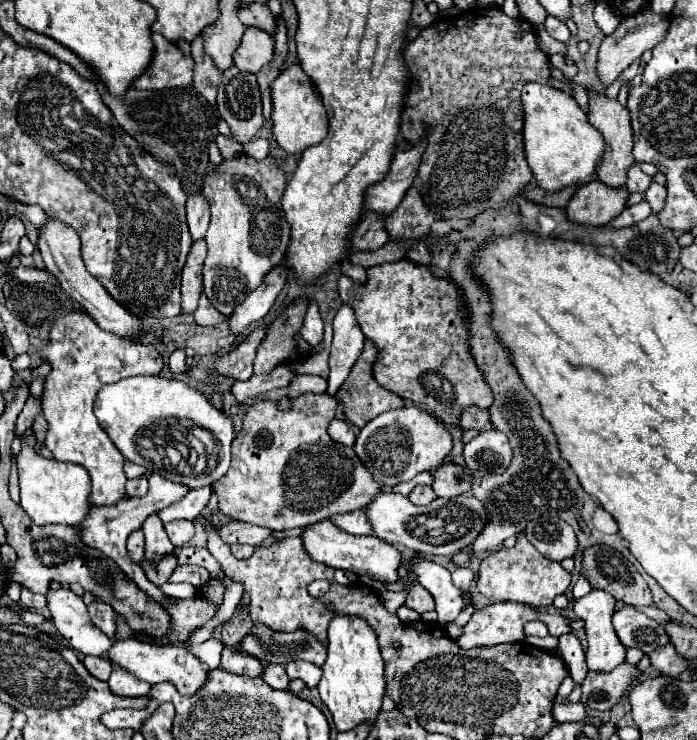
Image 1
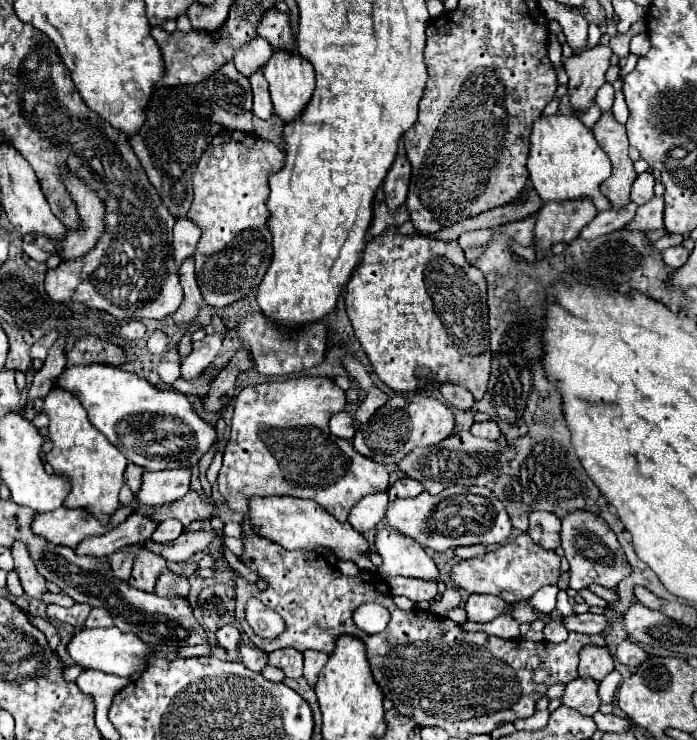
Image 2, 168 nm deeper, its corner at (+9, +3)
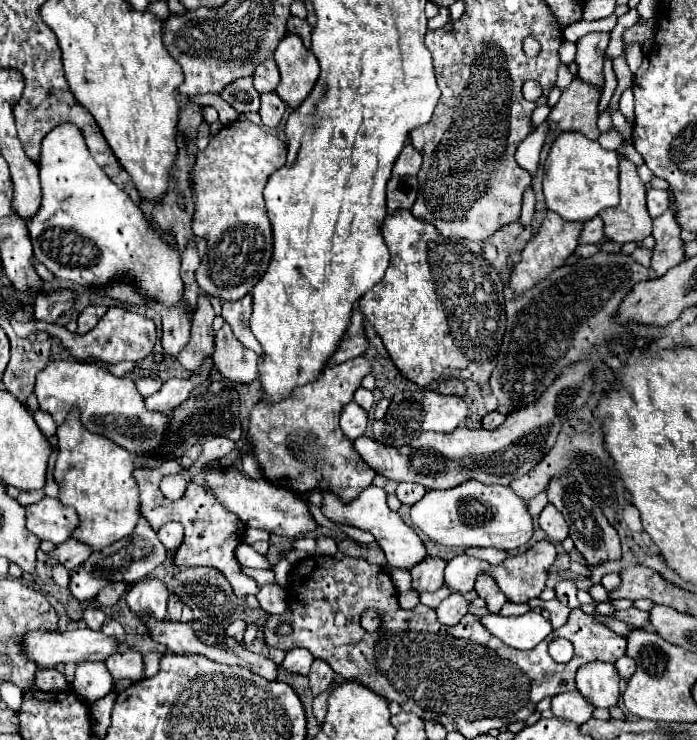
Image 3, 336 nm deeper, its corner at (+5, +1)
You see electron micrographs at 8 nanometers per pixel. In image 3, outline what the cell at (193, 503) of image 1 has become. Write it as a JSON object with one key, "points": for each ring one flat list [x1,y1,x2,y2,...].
{"points":[[71,538,69,542,63,542,61,546,57,546,51,554,47,554,47,566,53,568,57,562,63,564,67,570,73,570,77,566,81,566,81,562,85,562,89,556,93,554,93,548,85,542,79,542,75,538]]}

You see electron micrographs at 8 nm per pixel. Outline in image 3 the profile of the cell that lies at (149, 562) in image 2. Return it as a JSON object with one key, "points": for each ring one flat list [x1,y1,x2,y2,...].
{"points":[[147,578,131,586,131,590,125,594,125,600,129,608,139,616,141,612,151,612,155,618,165,618,167,616,167,596,169,590,165,582,157,578]]}

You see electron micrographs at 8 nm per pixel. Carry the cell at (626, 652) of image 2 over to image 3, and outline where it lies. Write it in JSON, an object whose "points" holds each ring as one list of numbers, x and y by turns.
{"points":[[623,656,623,658,619,658,619,660,615,662,615,666,617,666,617,672,621,674,621,678,629,678,629,676,633,676,633,672,635,672,635,668,637,668,637,664,635,664,635,660,633,660,631,656]]}

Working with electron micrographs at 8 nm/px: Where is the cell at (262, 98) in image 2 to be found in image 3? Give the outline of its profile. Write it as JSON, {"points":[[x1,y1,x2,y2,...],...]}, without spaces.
{"points":[[263,92,263,94,261,94,259,114,261,114,261,120,263,120,263,124,265,124,267,128,279,126,285,108,287,108,285,102,283,102,275,92]]}

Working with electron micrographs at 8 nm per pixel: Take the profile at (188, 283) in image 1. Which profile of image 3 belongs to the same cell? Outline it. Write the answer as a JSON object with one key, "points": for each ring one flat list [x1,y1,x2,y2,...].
{"points":[[199,294,199,302,191,322,191,338,187,346,177,354,177,360,181,362,181,366,189,372,197,370,201,366,201,360,207,354,213,354,213,338,215,338,215,332,211,328,213,318,215,318,215,312,209,302,209,296]]}

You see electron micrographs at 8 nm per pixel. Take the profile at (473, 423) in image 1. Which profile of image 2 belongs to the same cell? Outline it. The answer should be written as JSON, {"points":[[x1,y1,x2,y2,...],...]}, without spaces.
{"points":[[443,384,439,388,439,392,441,392,441,396,445,398,445,402,449,406,455,406,455,408,461,408,461,410,471,410,471,406,475,402,475,398,473,398,473,394,469,390,459,388,455,384]]}

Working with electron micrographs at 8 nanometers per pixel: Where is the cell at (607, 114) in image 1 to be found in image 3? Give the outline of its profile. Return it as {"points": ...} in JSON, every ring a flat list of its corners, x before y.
{"points":[[619,154,619,182,619,204,599,214,605,222,605,236,617,244,641,242,651,234,651,216,645,208,645,184,639,178,637,166,623,154]]}

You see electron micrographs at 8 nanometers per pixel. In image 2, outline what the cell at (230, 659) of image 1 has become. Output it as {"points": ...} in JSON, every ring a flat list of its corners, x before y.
{"points":[[227,624,227,626,221,626,221,628,215,632,215,636,217,636,217,642,221,644,221,648,227,650,229,658,233,660,233,658,237,656,237,652,239,652,239,648,237,648,237,640,241,638,239,630,237,630,235,626]]}

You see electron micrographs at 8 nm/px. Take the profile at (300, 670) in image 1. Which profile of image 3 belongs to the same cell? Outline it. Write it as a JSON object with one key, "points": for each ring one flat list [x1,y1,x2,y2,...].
{"points":[[293,648,293,650,287,650,287,656,285,656,285,660,283,660,281,666,283,666,287,672,307,676,313,660,315,660,315,658,313,658,305,648]]}

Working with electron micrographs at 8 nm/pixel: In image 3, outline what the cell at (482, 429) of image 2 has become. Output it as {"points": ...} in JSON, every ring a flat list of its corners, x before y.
{"points":[[491,412,491,414,485,414,481,424,485,430,495,430,497,426,501,426,501,422,505,420,505,414,499,414,499,412]]}

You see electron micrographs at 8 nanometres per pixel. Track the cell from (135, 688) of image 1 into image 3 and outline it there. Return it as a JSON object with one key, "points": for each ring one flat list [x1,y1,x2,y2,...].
{"points":[[81,662,77,666,75,680,71,686,81,700,93,704,113,690,113,678,111,678,105,664]]}

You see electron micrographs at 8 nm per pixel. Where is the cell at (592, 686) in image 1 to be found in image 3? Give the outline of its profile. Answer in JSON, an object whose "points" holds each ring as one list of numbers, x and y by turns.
{"points":[[575,690,575,692,565,692,565,694,553,696,551,710,555,716,583,724,593,716,595,706,579,690]]}

